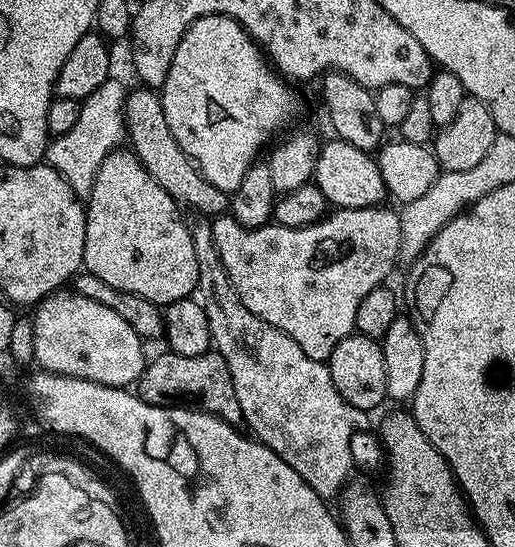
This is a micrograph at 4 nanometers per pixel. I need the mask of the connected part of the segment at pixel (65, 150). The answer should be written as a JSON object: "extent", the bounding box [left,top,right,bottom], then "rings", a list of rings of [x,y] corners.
{"extent":[45,79,129,201],"rings":[[[106,79],[98,89],[93,89],[89,97],[85,97],[79,104],[81,109],[77,121],[66,133],[54,136],[47,144],[45,162],[47,166],[57,169],[65,181],[69,181],[69,189],[80,199],[86,201],[93,193],[93,181],[97,181],[97,171],[101,169],[101,163],[109,157],[109,153],[120,150],[124,146],[127,138],[127,97],[129,87],[121,81]]]}

